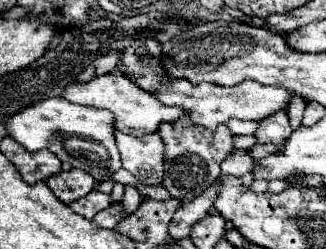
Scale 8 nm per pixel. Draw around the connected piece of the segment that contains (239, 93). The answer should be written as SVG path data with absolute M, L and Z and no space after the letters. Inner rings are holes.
M156 38L134 40L126 48L122 58L118 60L118 72L136 80L136 84L144 92L150 92L160 102L184 108L186 116L190 116L196 124L206 126L210 130L214 130L218 124L224 124L230 118L262 120L278 110L286 110L290 94L292 94L288 90L282 90L280 86L258 86L256 82L240 82L236 86L218 86L218 84L210 84L210 82L192 84L186 78L174 78L164 68L162 46Z

